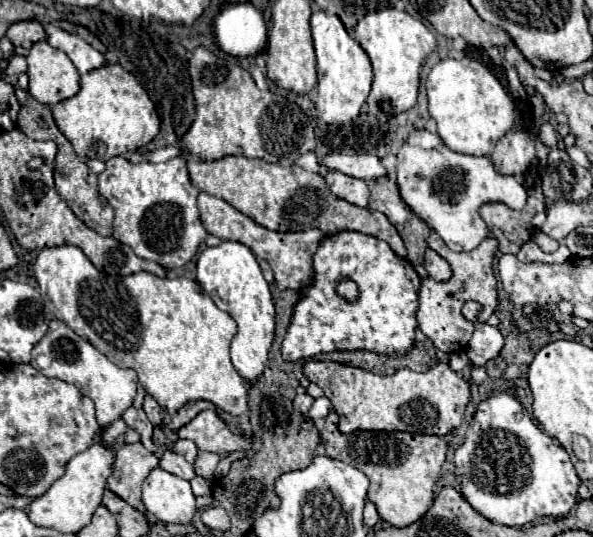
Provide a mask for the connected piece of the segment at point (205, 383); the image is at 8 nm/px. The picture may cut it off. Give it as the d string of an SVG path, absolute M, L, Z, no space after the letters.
M77 246L43 248L35 262L35 278L45 298L47 312L63 320L81 338L89 340L115 366L133 368L141 386L161 404L161 408L175 412L189 400L209 400L219 410L241 416L247 408L247 382L235 370L229 358L229 344L237 334L235 320L219 310L211 296L189 278L159 278L149 272L131 276L111 276L97 270L91 260Z

